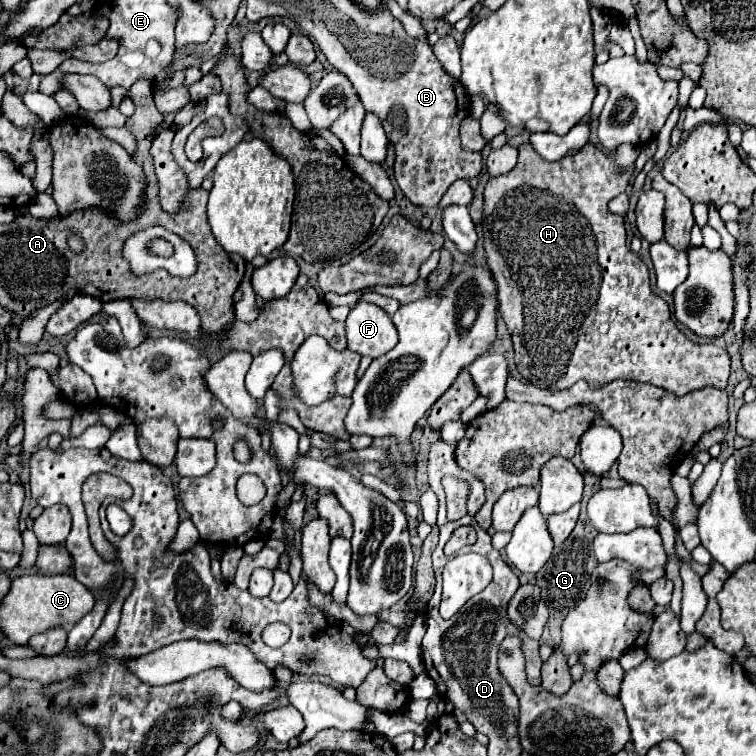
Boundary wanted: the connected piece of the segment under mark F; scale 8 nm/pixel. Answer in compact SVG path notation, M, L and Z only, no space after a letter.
M359 302L345 320L347 348L369 358L379 358L397 344L391 316L369 302Z

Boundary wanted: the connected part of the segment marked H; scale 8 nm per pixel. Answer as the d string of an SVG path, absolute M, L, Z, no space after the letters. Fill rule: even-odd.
M523 144L523 146L519 146L517 166L505 176L489 180L487 186L485 186L481 228L483 228L483 246L485 246L485 252L487 252L487 264L493 272L493 276L495 276L497 290L499 290L499 302L501 302L499 308L501 308L503 320L507 324L507 330L513 338L517 370L521 372L521 376L525 380L529 380L537 388L563 390L563 388L571 388L577 380L585 380L589 384L599 384L599 386L609 384L613 380L635 380L635 382L647 382L647 384L653 384L653 386L661 386L661 388L673 392L675 396L685 396L685 394L699 390L699 388L705 388L705 386L715 386L715 388L721 388L721 390L725 390L725 386L727 386L727 378L729 378L729 354L727 354L727 350L719 348L715 344L691 342L675 326L675 322L671 320L669 304L661 296L657 296L649 286L647 266L625 244L627 240L625 240L623 218L617 216L617 214L611 214L607 210L607 202L611 198L619 196L621 192L625 192L625 188L631 180L631 172L633 172L633 164L635 164L637 156L639 156L639 148L633 148L631 144L623 144L611 158L607 154L603 154L601 150L597 150L593 144L585 144L579 150L579 156L565 156L557 162L547 162L539 154L535 154L531 144ZM617 168L627 168L627 172L617 176L615 174Z

